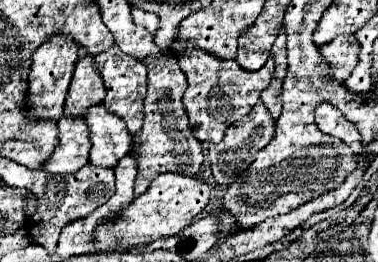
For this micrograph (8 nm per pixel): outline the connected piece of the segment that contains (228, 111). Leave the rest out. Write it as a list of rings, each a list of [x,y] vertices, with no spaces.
[[[173,41],[171,49],[177,55],[177,61],[187,75],[187,89],[183,95],[183,105],[189,115],[189,123],[193,129],[193,137],[197,141],[209,141],[219,143],[223,139],[223,133],[227,127],[231,127],[235,121],[245,117],[251,107],[259,101],[261,91],[269,85],[273,75],[273,59],[263,65],[263,69],[251,73],[239,67],[235,61],[223,61],[215,55],[201,53],[201,49],[195,49],[195,45],[187,41]]]

